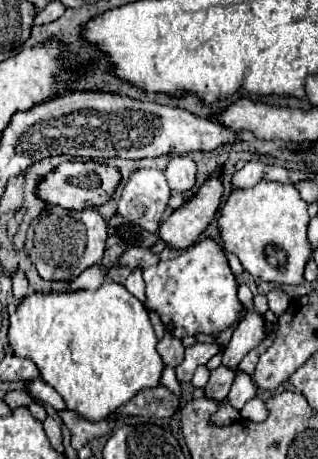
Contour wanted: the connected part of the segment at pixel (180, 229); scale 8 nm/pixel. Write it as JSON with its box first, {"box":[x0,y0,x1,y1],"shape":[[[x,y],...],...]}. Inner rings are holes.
{"box":[161,174,221,248],"shape":[[[213,174],[191,200],[187,200],[181,208],[173,210],[171,216],[161,222],[161,240],[165,240],[173,248],[189,248],[199,238],[199,234],[215,220],[221,196],[221,176]]]}

